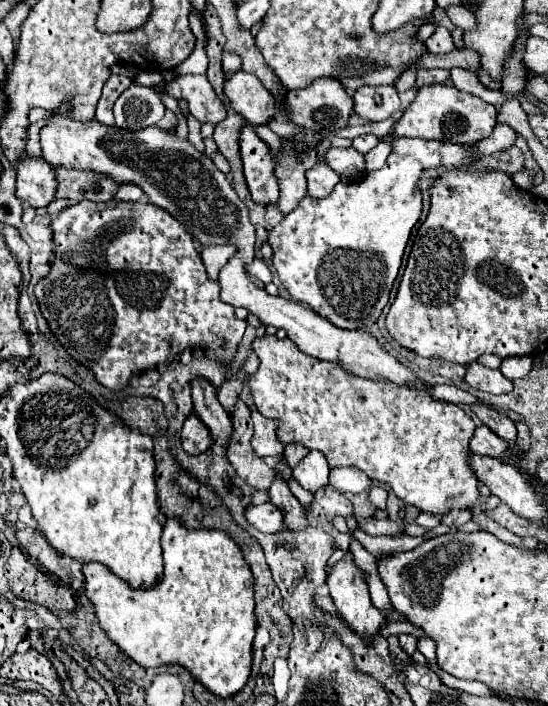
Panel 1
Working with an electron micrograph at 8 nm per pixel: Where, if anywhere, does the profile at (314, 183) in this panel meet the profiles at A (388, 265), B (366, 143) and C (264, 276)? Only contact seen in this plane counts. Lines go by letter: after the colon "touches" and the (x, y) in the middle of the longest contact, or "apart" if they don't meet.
A: touches (323, 197)
B: apart
C: apart

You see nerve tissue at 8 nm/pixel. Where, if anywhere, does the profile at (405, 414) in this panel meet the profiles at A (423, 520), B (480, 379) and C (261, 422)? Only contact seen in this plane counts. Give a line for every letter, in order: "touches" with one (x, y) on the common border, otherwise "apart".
A: touches (431, 513)
B: apart
C: touches (276, 427)

